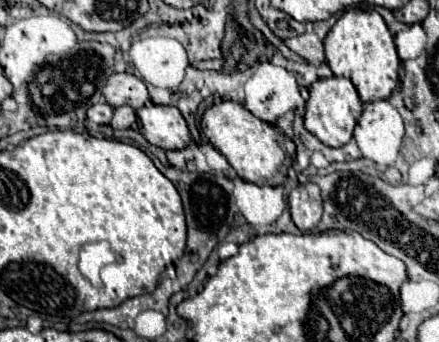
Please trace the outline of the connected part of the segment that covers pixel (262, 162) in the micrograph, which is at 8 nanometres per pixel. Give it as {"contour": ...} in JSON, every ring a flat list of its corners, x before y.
{"contour":[[222,101,206,109,202,117,202,131,208,141,228,159,232,169,240,179,256,185,280,185,286,179,286,168,283,165,286,156,294,156,295,144,286,138,278,127,260,121,244,105,234,101]]}

